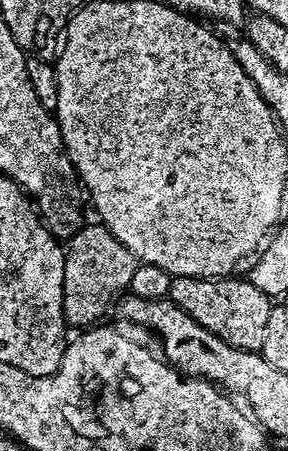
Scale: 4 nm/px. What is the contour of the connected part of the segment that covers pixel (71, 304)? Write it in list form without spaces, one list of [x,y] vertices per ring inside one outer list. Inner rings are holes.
[[[104,226],[99,227],[95,240],[72,241],[70,248],[68,244],[68,252],[64,266],[62,309],[66,314],[66,323],[71,329],[85,330],[97,325],[101,321],[98,319],[109,308],[111,311],[116,297],[129,289],[136,261],[133,254]],[[81,252],[91,252],[91,256],[81,256]]]

